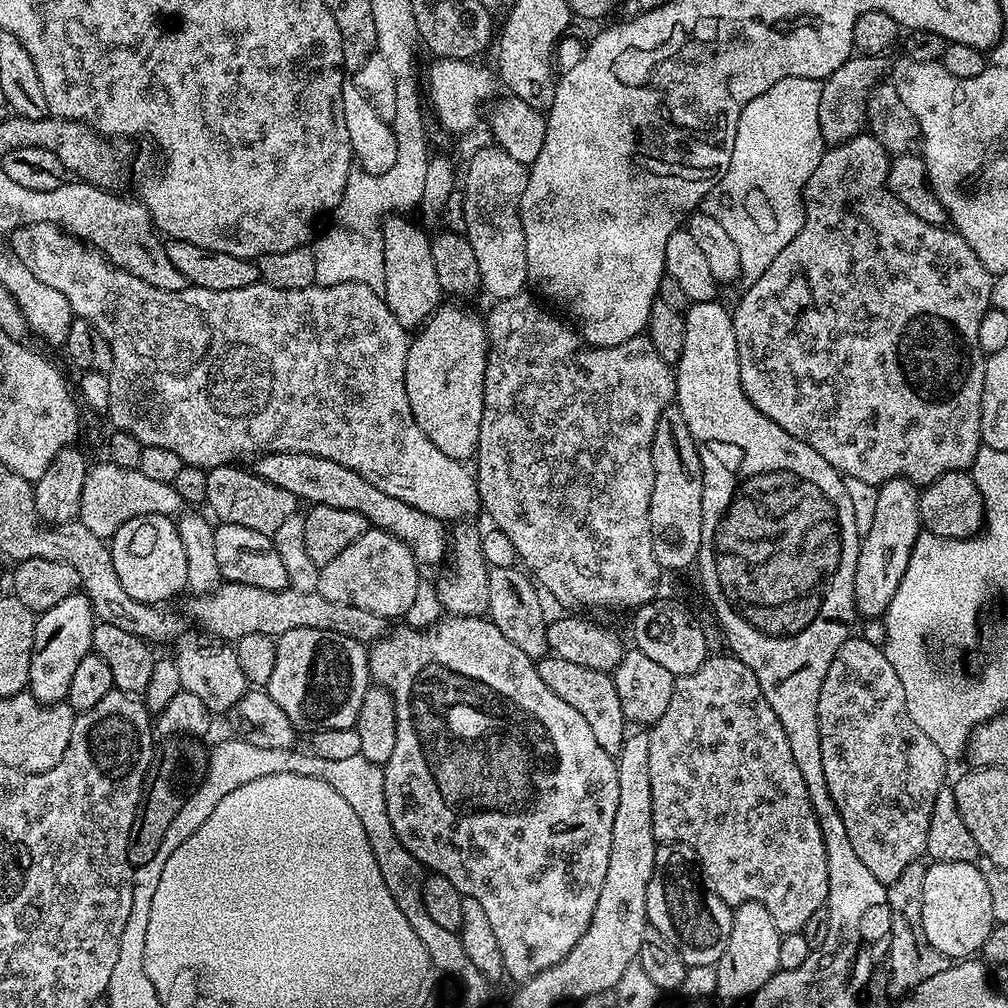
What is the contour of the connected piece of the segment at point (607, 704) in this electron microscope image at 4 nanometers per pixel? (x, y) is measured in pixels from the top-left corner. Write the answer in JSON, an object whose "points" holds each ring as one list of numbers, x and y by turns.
{"points":[[546,655,536,661,538,678,562,698,573,710,578,710,582,714,590,731,594,733,594,738,598,741,598,746,606,750,613,758,619,756,622,750,622,742,626,735,626,721,622,714,622,702,618,702,618,690,614,690,614,682,611,675,602,670,590,670,590,666,578,666,575,662,566,662,566,658,558,658,554,655]]}

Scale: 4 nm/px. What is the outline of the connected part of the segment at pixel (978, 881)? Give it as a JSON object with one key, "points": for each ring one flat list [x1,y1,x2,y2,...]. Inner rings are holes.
{"points":[[932,862,927,865,926,883,922,885,922,930,926,930,926,938,934,950,949,958,975,957,993,927,990,890,976,864]]}

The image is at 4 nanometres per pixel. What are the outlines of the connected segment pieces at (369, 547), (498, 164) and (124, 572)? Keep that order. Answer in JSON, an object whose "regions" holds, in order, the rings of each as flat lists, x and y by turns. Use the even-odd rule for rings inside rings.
{"regions":[[[369,526,342,554,320,565,318,592,330,602,346,602,346,606,359,606,385,618,404,618,414,603,418,584,422,579,421,565,417,564,410,546,394,534]],[[489,146,480,148,468,160,468,169,462,172,462,191,464,193,464,213,466,226,463,235,468,237,470,246,474,246,474,254,478,257,478,271,482,274,481,289,492,295,493,301,505,300,521,295,529,283,526,266,526,234,522,230,520,203,522,194,528,185,528,168,506,154,506,150]],[[142,514,138,518,130,518,130,522,122,522,122,526,118,526,118,530,110,537,110,547,112,557,114,558,114,570,118,570,118,582,122,582,122,586,126,589,126,594,130,594,130,598,134,598,143,604,151,604,153,606,163,605,163,600,168,600,171,596,178,592,184,592,188,587,188,579,186,578,186,550,182,547,182,538,176,529,176,520,170,516,162,514]]]}

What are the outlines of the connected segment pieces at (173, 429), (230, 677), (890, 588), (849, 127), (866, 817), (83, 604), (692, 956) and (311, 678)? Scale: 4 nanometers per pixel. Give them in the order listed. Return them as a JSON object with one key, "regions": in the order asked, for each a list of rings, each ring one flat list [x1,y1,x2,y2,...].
{"regions":[[[28,224,25,228,19,228,10,237,10,247,24,263,26,270,38,278,38,282,46,282,46,286,54,286,58,294,66,294,66,302,70,302,73,313,79,319,89,320,100,331,102,338,108,340,112,351,112,371,107,373,110,398,106,416,112,419,113,429,134,434,134,438,138,438,138,442,144,446,162,446,162,450,174,450,184,464,193,464,205,470,243,461,240,460,243,456,255,458,265,452,314,454,318,458,330,458,330,462,350,466,354,474,362,474,366,482,374,482,382,494,390,494,390,498,398,498,422,510,422,514,430,514,439,520,464,522,472,518,475,512,481,511,473,469,467,463,442,454,442,450,438,450,438,446,434,446,434,442,422,434,418,422,414,422,404,381,410,332,400,325,394,314,390,314,390,306,384,301,383,295,370,290,370,286,358,282,342,282,332,286,314,283,302,290,282,290,278,286,257,282,242,286,242,290,206,290,189,286,180,292,167,292,158,290,158,286,150,286,150,282,142,282,142,278,112,264,103,252,54,224]],[[186,630,174,641,174,659,181,689,202,698,213,714,231,713,234,702,238,702,238,698,242,698,250,688,246,674,242,674,242,666,238,666,238,654,231,643,200,636]],[[901,476,890,478,877,487,874,522,870,530,863,533,854,574,854,598,857,613,861,617,883,617,890,606,890,598,894,598,894,590,898,590,898,582,906,572,906,562,910,562,914,542,922,531,920,493,921,489,917,485]],[[852,54,849,55,846,62,842,62,842,66,838,66,838,70,834,70,834,74,830,74,821,83,822,102,818,102,818,126,820,127,820,137,824,140,825,145,841,144,865,131,868,122,868,94,885,79,886,64,884,68,884,62,886,62,884,56]],[[853,634,846,642,842,642,838,654,834,654,834,662,830,662,830,670,826,670,822,694,818,694,818,734,822,742,822,771,826,774,828,793,830,798,834,798,834,806,838,806,838,814,842,814,846,834,850,834,850,842,854,845,854,854,858,854,858,859,869,868,870,874,874,874,877,885,890,885,894,878,898,878,898,874,902,874,902,870,906,870,906,866,917,863,926,853,926,834,930,834,930,814,934,798,938,798,938,790,946,786,944,775,947,774,950,764,945,760,942,750,938,750,934,741,915,724,914,718,910,718,910,710,906,710,906,693,902,691,902,682,894,671,894,666,890,666,890,658,886,658,879,643,871,644,859,634]],[[83,591,62,598,58,606,39,613,34,630,34,650,30,654,30,674,27,691,39,704,58,704,67,701,70,681,74,679,74,670,82,658,92,652,92,626,94,613,92,603]],[[660,844,654,858,654,874,646,890,648,923,678,954,689,968,716,965,730,942,733,909,704,884,694,850,685,844]],[[299,628,286,630,276,640,274,654,274,670,266,685,266,690,278,706,286,713,286,718,298,730,308,728,309,733,318,730,346,730,355,728,358,709,362,707,362,698,366,698,366,690,370,687,368,675,368,648,354,638,346,638,346,634,334,634,330,630,314,630]]]}

